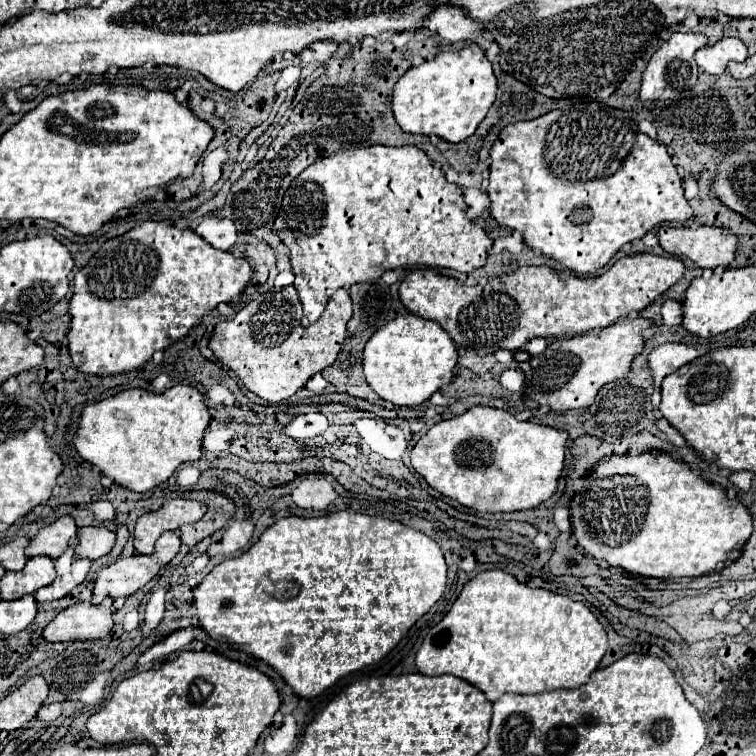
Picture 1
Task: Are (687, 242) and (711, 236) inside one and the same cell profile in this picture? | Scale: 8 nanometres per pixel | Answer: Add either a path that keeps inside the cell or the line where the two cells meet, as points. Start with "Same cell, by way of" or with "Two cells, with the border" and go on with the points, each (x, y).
Same cell, by way of (696, 235)

